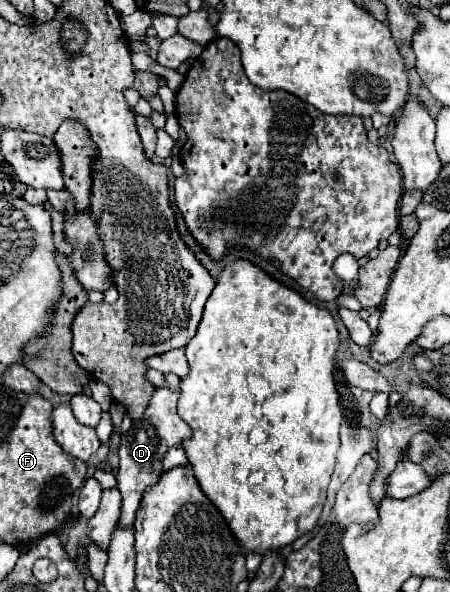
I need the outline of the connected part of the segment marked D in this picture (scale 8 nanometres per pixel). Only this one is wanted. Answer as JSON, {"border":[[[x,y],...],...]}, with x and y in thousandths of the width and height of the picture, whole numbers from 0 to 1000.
{"border":[[[367,632],[367,652],[349,655],[340,672],[331,676],[331,686],[318,699],[313,709],[296,713],[291,726],[273,733],[269,743],[269,760],[264,760],[264,797],[260,797],[260,824],[269,828],[273,838],[273,855],[269,855],[269,875],[260,882],[260,895],[269,892],[296,892],[300,868],[313,855],[313,841],[327,824],[349,818],[349,811],[362,801],[362,770],[376,757],[407,750],[424,736],[420,716],[402,709],[393,699],[393,676],[398,676],[398,645],[402,639],[389,632]]]}

